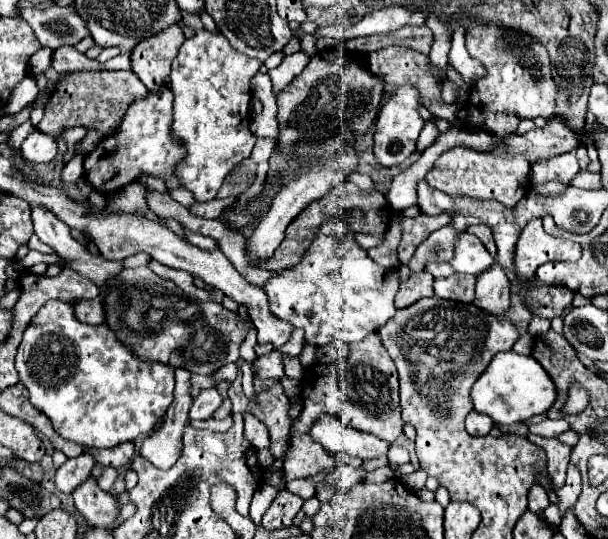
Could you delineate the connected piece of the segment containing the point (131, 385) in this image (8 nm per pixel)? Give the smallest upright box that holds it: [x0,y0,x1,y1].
[16,301,174,449]

